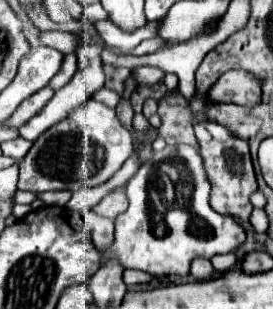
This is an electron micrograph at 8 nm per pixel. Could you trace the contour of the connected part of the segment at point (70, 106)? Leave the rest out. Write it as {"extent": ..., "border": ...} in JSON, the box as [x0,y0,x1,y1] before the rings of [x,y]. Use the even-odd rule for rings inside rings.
{"extent":[20,32,104,142],"border":[[[90,32],[78,34],[78,36],[82,38],[82,42],[90,42],[90,46],[82,46],[82,50],[78,50],[78,60],[80,60],[80,62],[78,62],[78,72],[74,74],[74,78],[72,78],[66,86],[62,86],[62,88],[54,94],[54,98],[52,98],[34,118],[30,118],[30,120],[20,128],[20,136],[22,136],[22,138],[34,142],[40,134],[44,134],[50,126],[62,122],[72,110],[76,110],[78,106],[82,106],[88,98],[92,98],[92,94],[94,94],[96,90],[100,90],[100,88],[104,86],[104,72],[102,72],[102,60],[100,60],[100,52],[102,52],[104,48],[102,48],[100,38],[92,36]]]}

